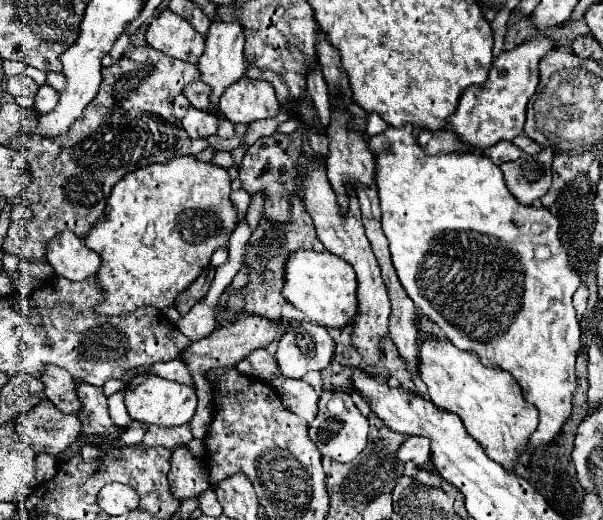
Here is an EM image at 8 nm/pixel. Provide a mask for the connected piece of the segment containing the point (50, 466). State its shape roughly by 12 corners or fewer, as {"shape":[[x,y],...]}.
{"shape":[[46,453],[35,462],[35,478],[44,483],[58,471],[57,462]]}

